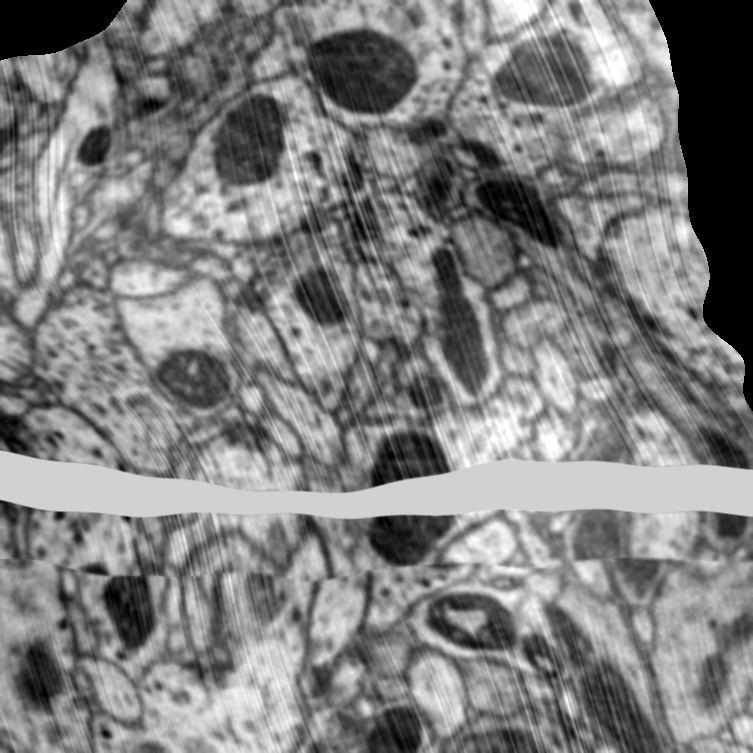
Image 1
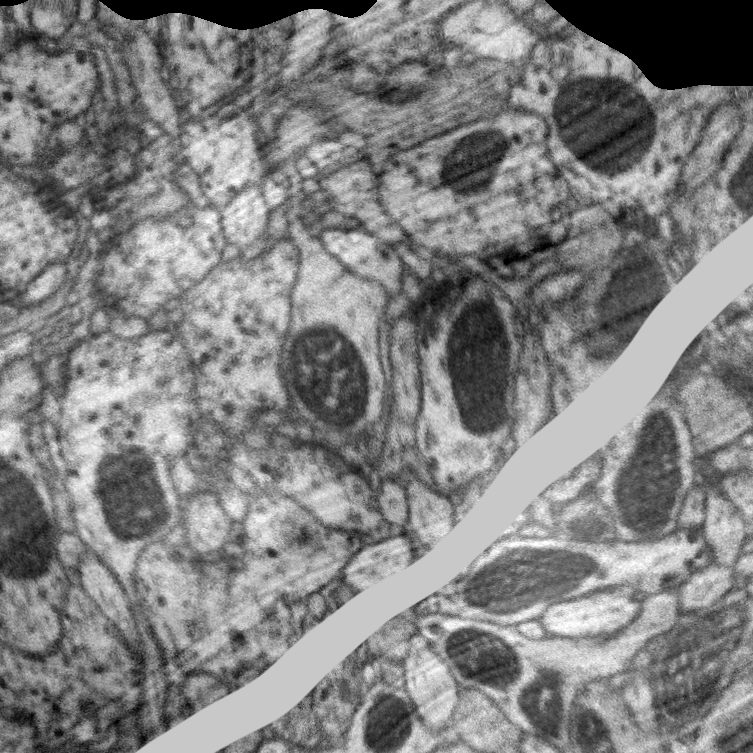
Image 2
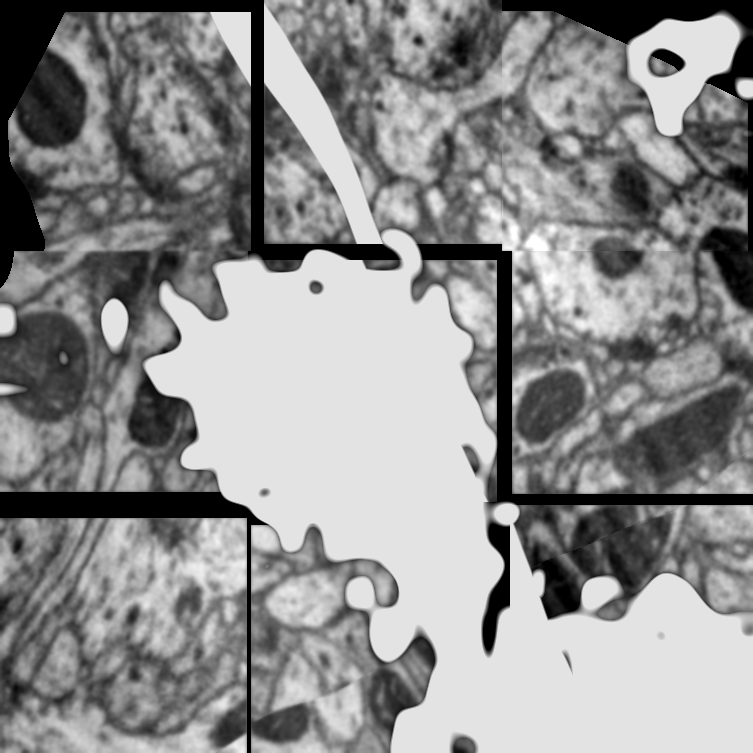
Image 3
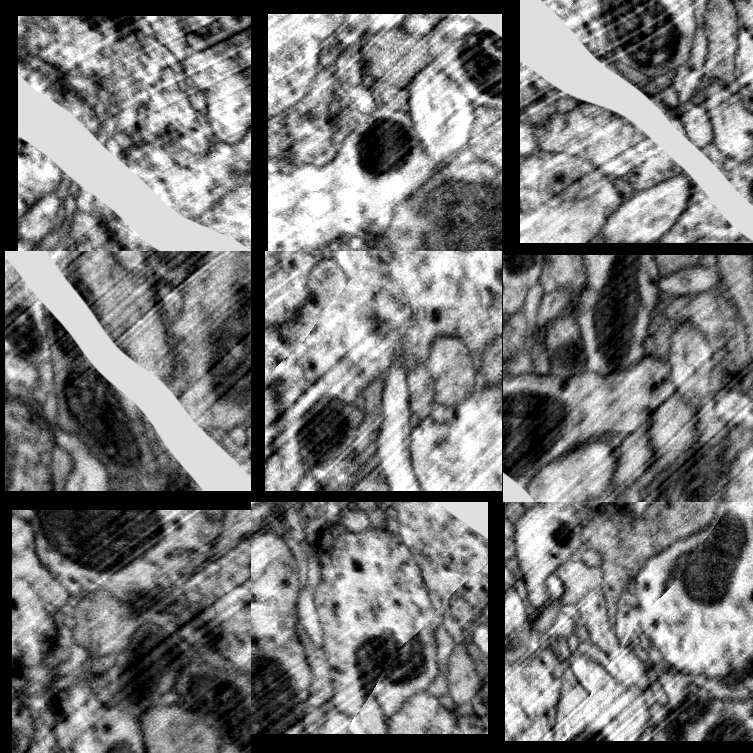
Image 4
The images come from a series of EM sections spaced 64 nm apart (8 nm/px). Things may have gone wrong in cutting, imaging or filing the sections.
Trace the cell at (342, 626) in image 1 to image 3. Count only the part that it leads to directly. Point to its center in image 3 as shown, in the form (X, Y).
(307, 601)

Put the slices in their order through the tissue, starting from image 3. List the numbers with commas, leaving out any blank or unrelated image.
3, 2, 4, 1

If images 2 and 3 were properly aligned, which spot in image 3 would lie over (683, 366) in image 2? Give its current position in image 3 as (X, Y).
(683, 460)

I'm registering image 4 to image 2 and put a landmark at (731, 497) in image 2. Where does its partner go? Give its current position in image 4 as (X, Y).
(690, 313)

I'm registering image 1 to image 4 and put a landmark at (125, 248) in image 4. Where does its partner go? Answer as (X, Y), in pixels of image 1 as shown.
(0, 382)

